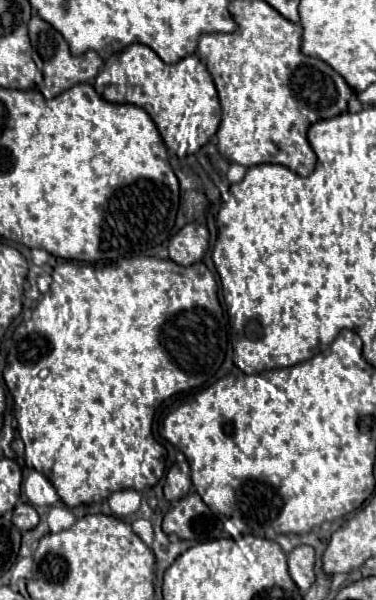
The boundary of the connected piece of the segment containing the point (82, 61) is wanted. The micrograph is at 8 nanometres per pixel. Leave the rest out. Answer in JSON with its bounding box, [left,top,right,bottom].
[28,16,104,99]

